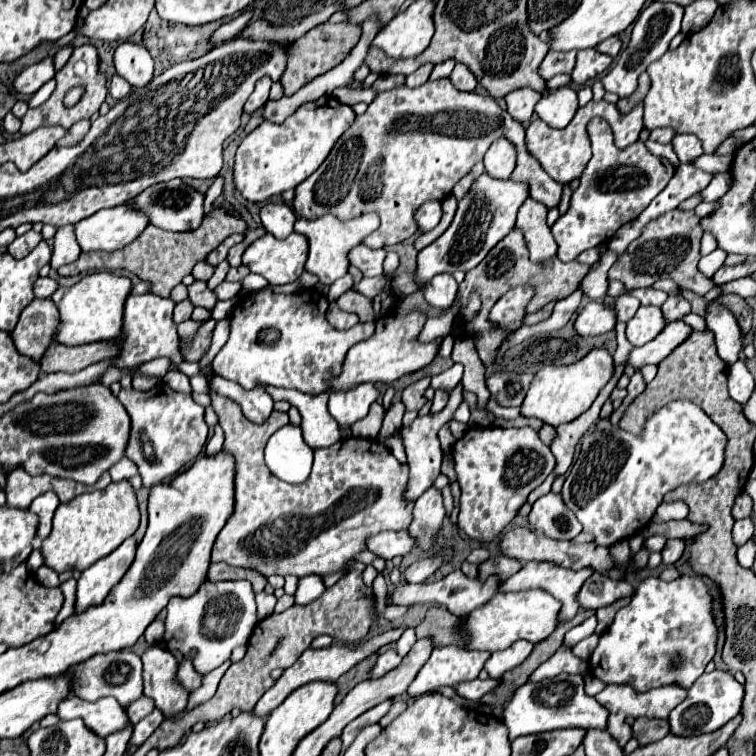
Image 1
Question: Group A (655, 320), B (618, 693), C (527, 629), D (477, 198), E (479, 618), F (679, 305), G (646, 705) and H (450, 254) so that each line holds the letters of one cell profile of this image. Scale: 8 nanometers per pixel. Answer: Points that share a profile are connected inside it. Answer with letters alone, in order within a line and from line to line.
A
B G
C E
D H
F

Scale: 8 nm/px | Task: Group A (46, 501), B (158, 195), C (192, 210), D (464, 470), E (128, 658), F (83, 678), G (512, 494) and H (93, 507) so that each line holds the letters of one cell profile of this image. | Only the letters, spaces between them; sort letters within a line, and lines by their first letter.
A
B C
D G
E F
H

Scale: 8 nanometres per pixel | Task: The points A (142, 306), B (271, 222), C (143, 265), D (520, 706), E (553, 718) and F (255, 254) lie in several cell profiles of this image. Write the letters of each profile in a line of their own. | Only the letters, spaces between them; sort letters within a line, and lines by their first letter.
A
B
C
D E
F

